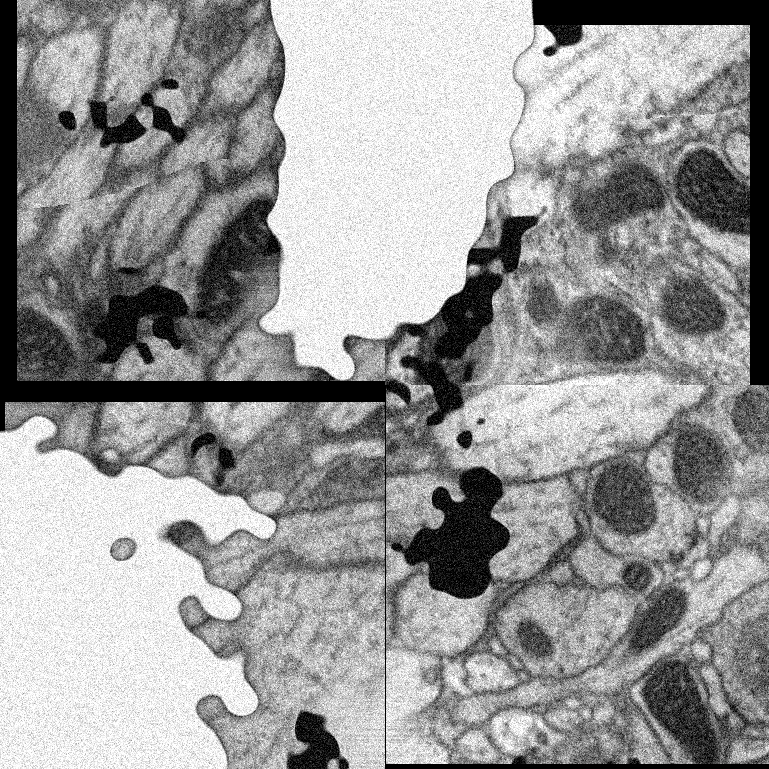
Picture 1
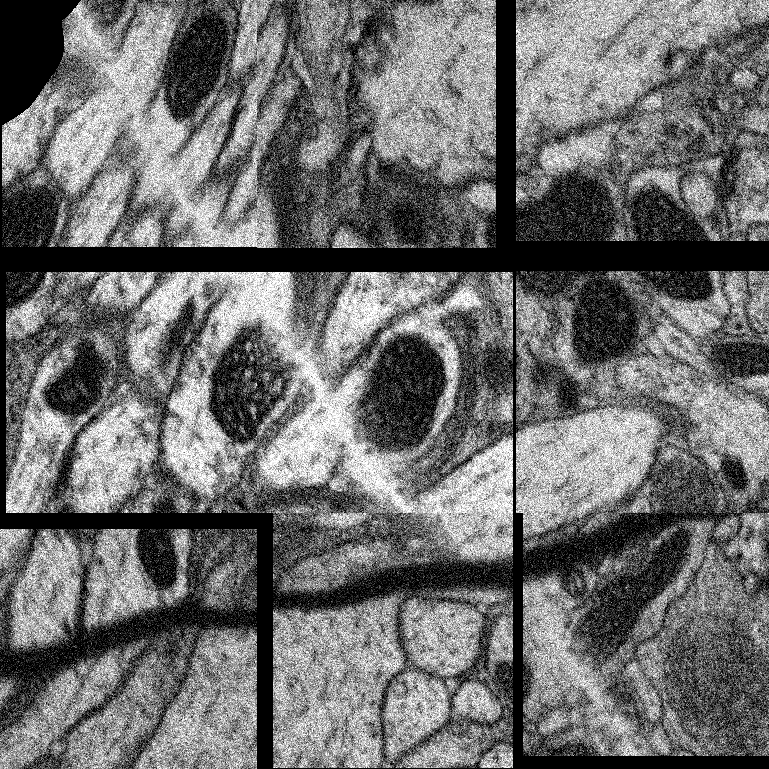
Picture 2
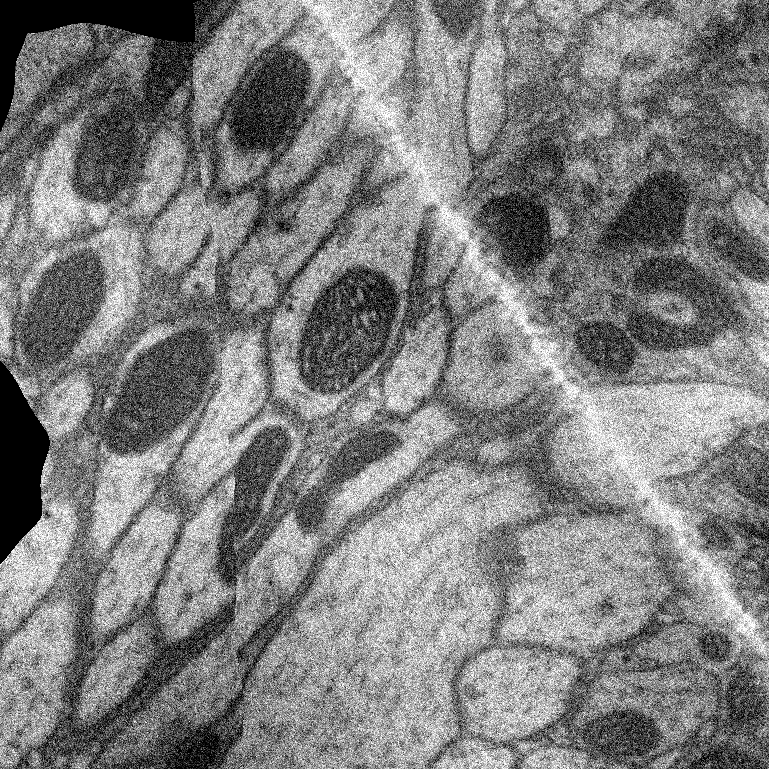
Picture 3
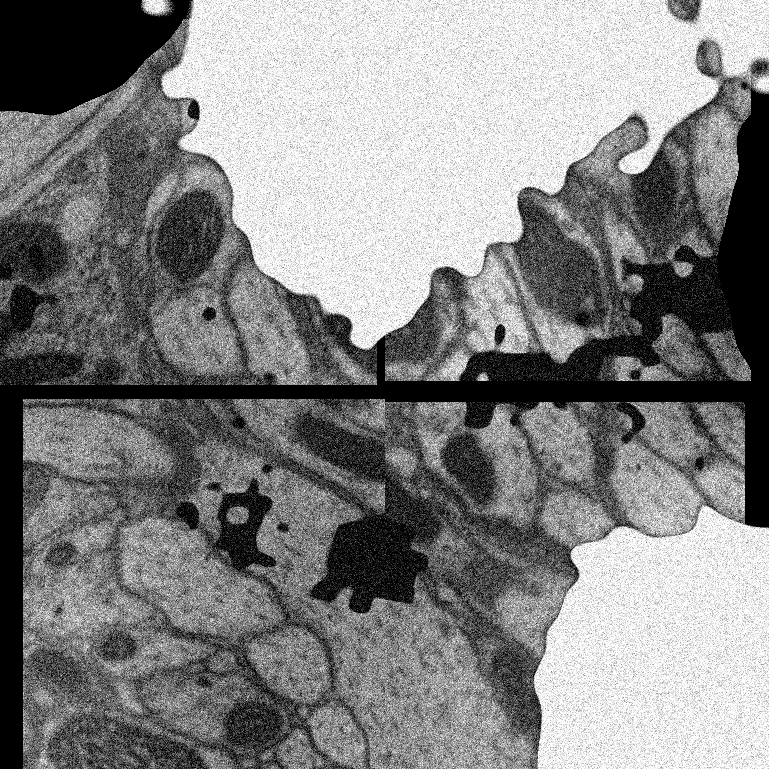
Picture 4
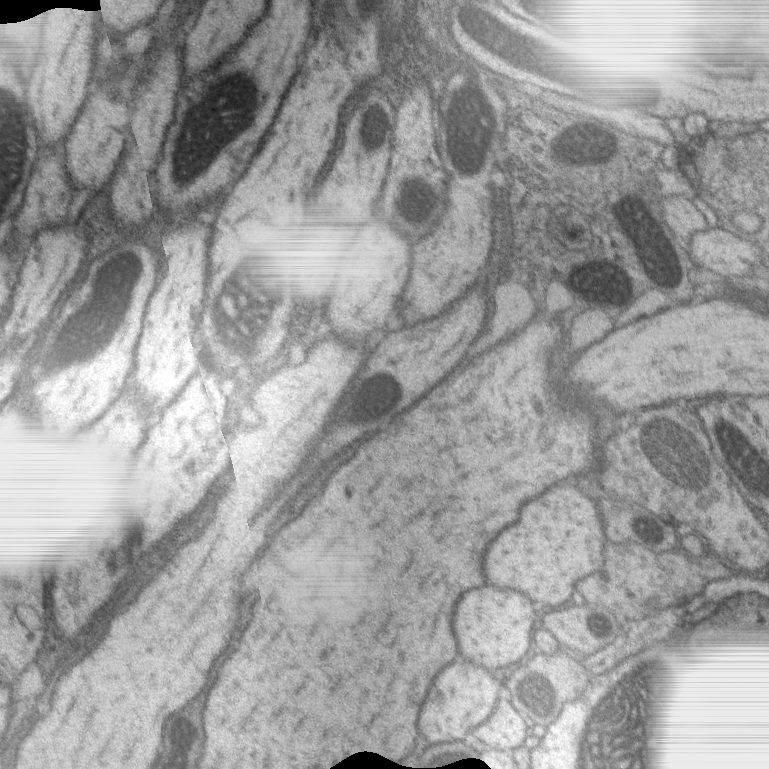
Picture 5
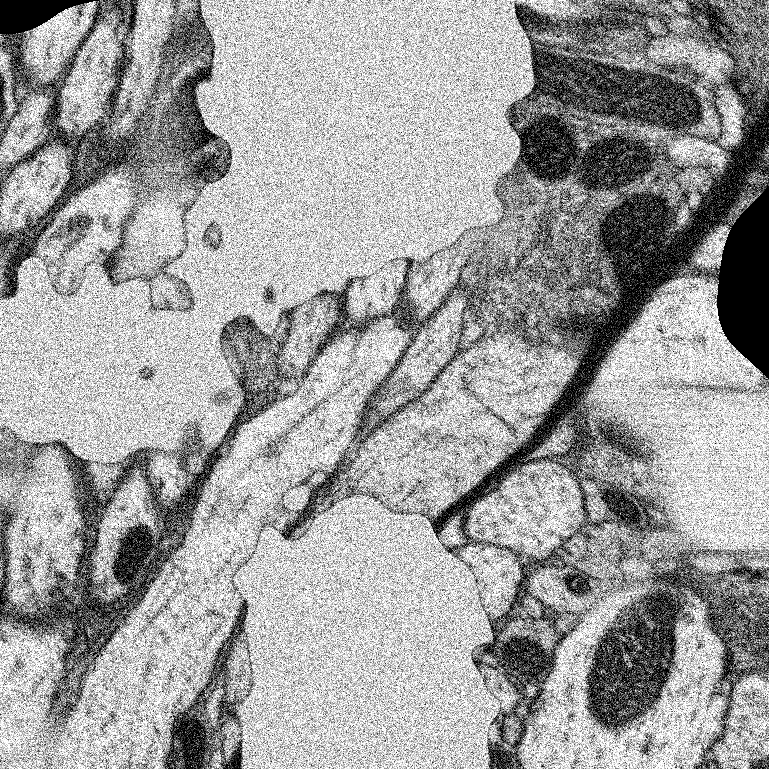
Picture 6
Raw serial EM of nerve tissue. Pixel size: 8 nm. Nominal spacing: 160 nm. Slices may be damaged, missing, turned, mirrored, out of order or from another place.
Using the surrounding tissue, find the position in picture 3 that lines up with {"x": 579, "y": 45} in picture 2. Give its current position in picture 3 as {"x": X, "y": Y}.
{"x": 649, "y": 54}

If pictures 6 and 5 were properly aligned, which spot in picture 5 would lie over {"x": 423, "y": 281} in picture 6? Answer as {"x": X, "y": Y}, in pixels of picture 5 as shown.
{"x": 453, "y": 230}

